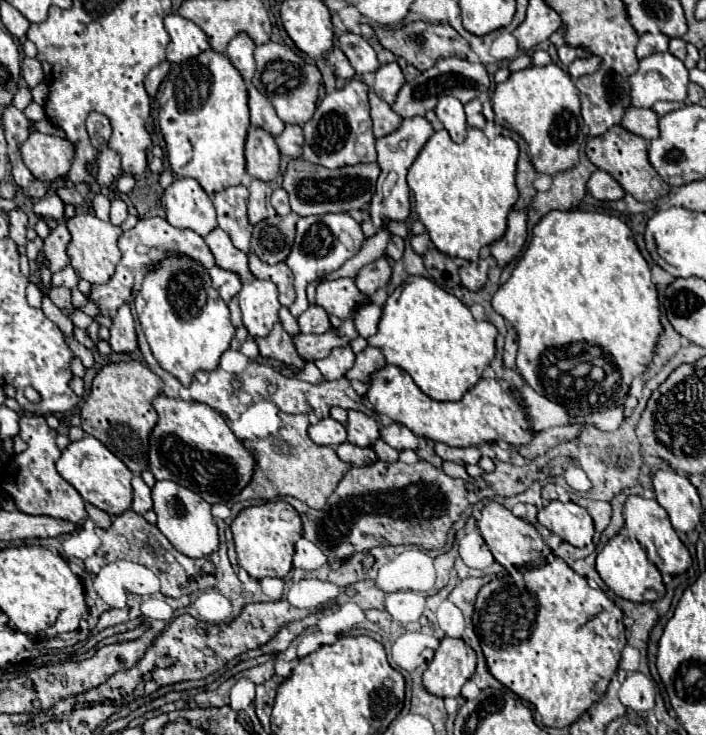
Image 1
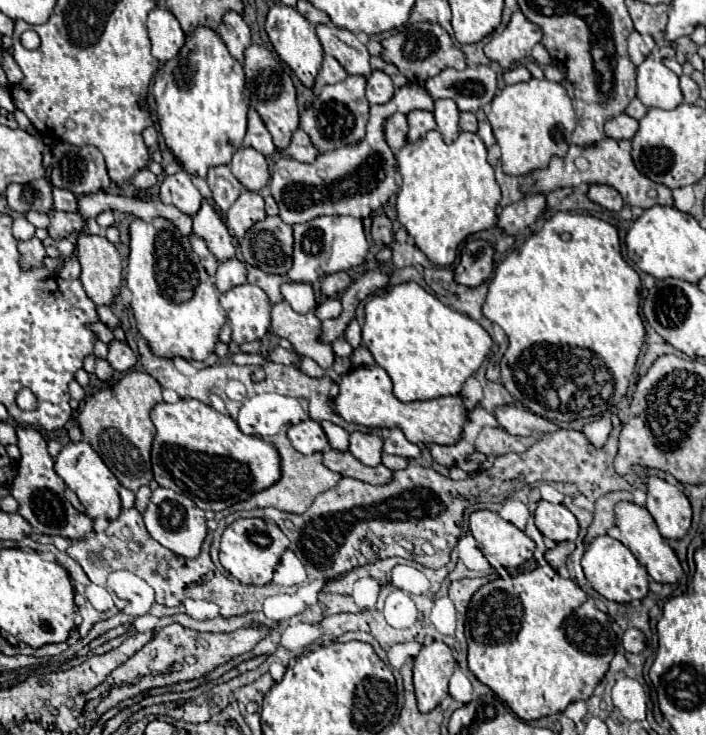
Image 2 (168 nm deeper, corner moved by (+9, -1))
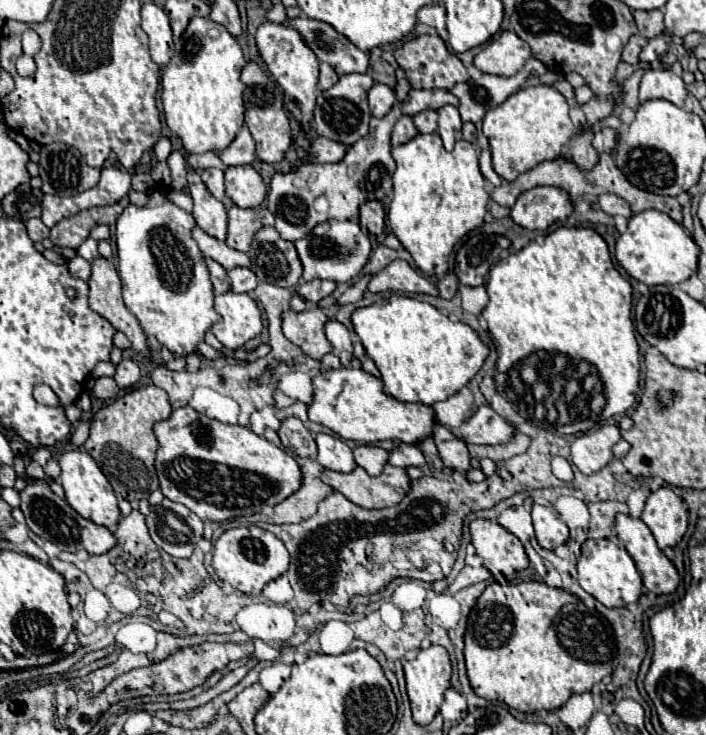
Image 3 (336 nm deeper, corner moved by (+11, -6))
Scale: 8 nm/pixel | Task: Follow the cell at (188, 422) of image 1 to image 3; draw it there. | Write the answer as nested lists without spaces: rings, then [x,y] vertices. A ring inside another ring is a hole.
[[[190,405],[174,409],[170,419],[154,425],[160,449],[156,455],[156,471],[160,479],[160,491],[170,501],[178,501],[194,511],[202,521],[228,521],[234,517],[246,517],[254,513],[268,511],[296,493],[302,485],[302,471],[296,459],[270,443],[268,439],[256,435],[242,425],[226,425],[216,419],[210,419]]]

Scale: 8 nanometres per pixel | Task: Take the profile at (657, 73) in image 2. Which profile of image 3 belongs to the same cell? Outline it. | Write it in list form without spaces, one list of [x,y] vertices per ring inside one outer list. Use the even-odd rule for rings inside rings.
[[[648,69],[640,83],[640,101],[648,101],[648,99],[666,99],[682,107],[686,101],[684,81],[678,75],[674,75],[670,69],[664,71]]]

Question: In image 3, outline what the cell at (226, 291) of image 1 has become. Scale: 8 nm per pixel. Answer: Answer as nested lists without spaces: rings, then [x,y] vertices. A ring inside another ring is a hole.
[[[236,267],[228,275],[230,275],[230,283],[232,283],[234,293],[252,293],[258,285],[258,277],[246,267]]]

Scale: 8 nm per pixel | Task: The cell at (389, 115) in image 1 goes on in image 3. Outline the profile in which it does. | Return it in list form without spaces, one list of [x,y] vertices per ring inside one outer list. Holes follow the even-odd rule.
[[[402,115],[396,125],[394,125],[394,131],[392,131],[392,147],[398,147],[402,143],[408,143],[410,139],[414,139],[418,135],[418,129],[414,127],[412,123],[412,117],[410,115]]]

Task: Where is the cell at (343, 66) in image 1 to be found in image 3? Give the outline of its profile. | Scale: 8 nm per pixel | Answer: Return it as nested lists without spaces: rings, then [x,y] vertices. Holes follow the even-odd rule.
[[[320,63],[320,79],[318,79],[318,89],[320,91],[326,91],[330,89],[332,85],[338,83],[338,75],[336,71],[328,65],[328,63]]]

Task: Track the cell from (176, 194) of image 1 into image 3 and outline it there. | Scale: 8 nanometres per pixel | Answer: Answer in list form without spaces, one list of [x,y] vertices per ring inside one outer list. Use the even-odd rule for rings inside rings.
[[[172,151],[168,155],[168,167],[172,171],[172,189],[178,191],[188,191],[186,189],[186,159],[180,151]]]

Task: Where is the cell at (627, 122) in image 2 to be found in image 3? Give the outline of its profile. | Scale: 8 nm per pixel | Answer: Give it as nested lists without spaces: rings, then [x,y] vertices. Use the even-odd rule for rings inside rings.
[[[602,129],[598,133],[594,133],[594,139],[592,139],[592,147],[598,151],[598,153],[608,153],[616,147],[616,135],[612,129]]]

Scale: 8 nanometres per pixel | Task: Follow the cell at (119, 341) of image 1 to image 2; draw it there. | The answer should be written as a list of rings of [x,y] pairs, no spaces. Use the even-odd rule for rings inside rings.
[[[112,340],[108,344],[108,358],[110,366],[118,372],[128,372],[134,364],[136,364],[136,354],[132,352],[132,348],[126,344],[126,342],[120,342],[120,340]]]

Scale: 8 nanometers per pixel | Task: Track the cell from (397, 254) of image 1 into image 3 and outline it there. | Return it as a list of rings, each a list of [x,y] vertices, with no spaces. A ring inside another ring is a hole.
[[[364,201],[360,205],[360,223],[372,235],[380,235],[384,231],[384,207],[382,207],[382,201]]]

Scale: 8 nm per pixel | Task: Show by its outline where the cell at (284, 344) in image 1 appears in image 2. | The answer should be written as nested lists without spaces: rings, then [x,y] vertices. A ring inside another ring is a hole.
[[[280,302],[272,306],[270,318],[270,330],[276,338],[286,338],[298,354],[312,358],[324,370],[332,366],[334,352],[330,346],[318,342],[318,330],[321,329],[322,322],[314,316],[314,310],[298,314],[290,308],[288,302]]]

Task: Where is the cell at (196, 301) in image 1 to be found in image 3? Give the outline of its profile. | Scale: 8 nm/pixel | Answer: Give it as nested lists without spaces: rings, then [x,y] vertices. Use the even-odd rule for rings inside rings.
[[[156,185],[150,191],[146,205],[126,205],[116,221],[116,247],[118,247],[118,273],[122,279],[122,299],[124,305],[140,321],[146,335],[154,335],[160,345],[172,353],[186,357],[196,351],[196,345],[204,339],[204,333],[220,319],[214,311],[214,291],[210,281],[210,271],[206,259],[192,239],[192,229],[196,221],[192,213],[176,207],[168,201],[168,187]]]

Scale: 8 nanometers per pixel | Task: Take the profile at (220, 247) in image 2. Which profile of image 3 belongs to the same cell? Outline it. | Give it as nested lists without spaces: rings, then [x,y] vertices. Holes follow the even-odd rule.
[[[188,183],[188,191],[194,199],[194,219],[200,229],[204,229],[208,235],[224,241],[226,239],[226,205],[218,201],[206,185],[200,183]]]

